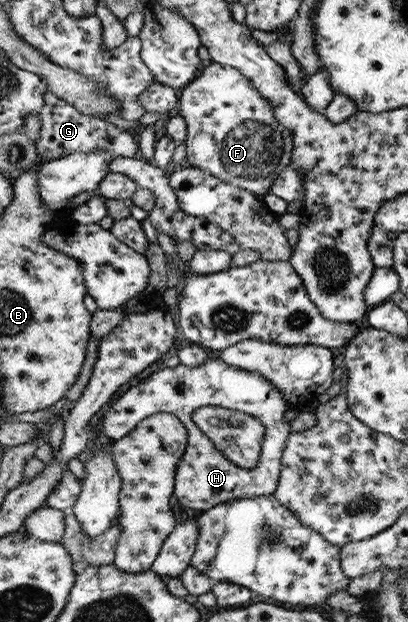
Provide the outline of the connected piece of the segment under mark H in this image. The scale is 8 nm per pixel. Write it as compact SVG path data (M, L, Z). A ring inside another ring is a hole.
M207 358L205 363L198 367L179 363L177 367L164 367L143 376L136 384L128 387L119 399L116 398L110 403L107 412L100 420L100 428L104 434L103 438L108 439L108 443L116 443L122 437L128 436L142 420L156 413L173 413L181 418L188 430L189 441L177 468L178 481L174 495L184 507L190 507L201 513L230 500L273 495L277 491L281 460L291 432L284 413L290 408L292 406L286 402L280 390L262 374L226 365L221 359ZM204 406L237 409L248 416L254 416L266 426L256 467L246 469L232 464L194 424L192 412Z

